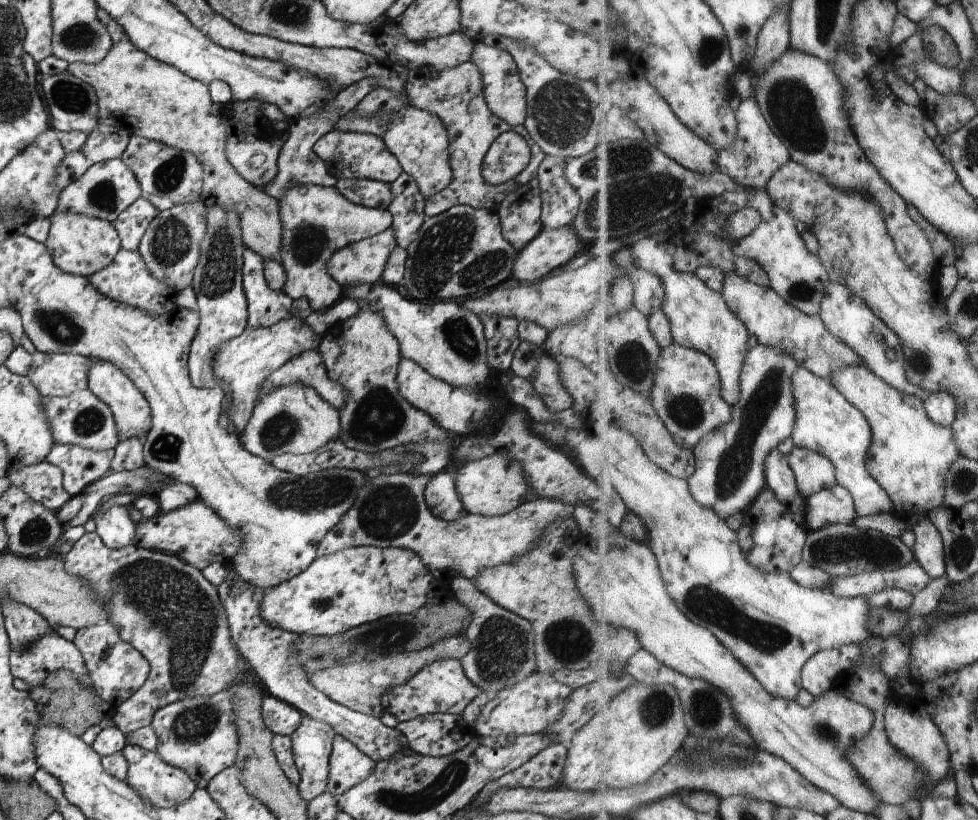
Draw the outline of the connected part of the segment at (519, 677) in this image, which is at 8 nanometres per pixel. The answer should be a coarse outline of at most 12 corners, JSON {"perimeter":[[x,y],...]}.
{"perimeter":[[470,578],[451,581],[474,614],[460,662],[499,693],[538,672],[528,620],[494,604]]}

